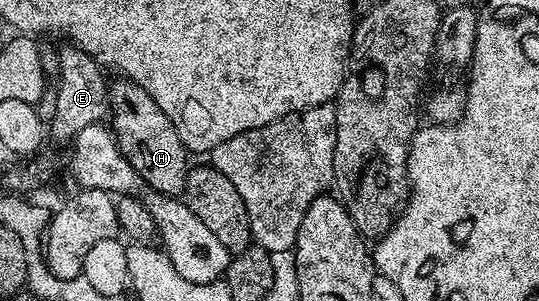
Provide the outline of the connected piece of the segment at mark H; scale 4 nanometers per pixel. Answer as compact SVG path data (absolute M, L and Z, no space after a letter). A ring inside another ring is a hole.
M114 80L118 81L109 82L108 121L119 151L142 176L149 188L170 197L185 194L188 150L180 135L176 135L176 127L172 127L168 115L164 115L164 111L156 107L156 101L135 81Z

